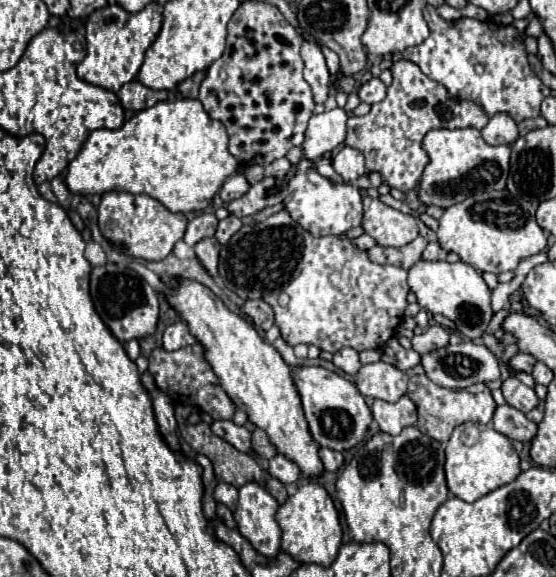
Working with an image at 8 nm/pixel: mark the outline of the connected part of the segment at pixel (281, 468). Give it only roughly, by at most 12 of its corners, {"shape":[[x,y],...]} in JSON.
{"shape":[[284,455],[268,461],[268,471],[276,479],[296,483],[300,467]]}

